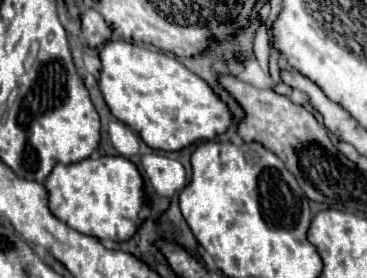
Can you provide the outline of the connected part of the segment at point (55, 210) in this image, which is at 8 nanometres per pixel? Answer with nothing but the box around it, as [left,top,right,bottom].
[44,156,144,242]

